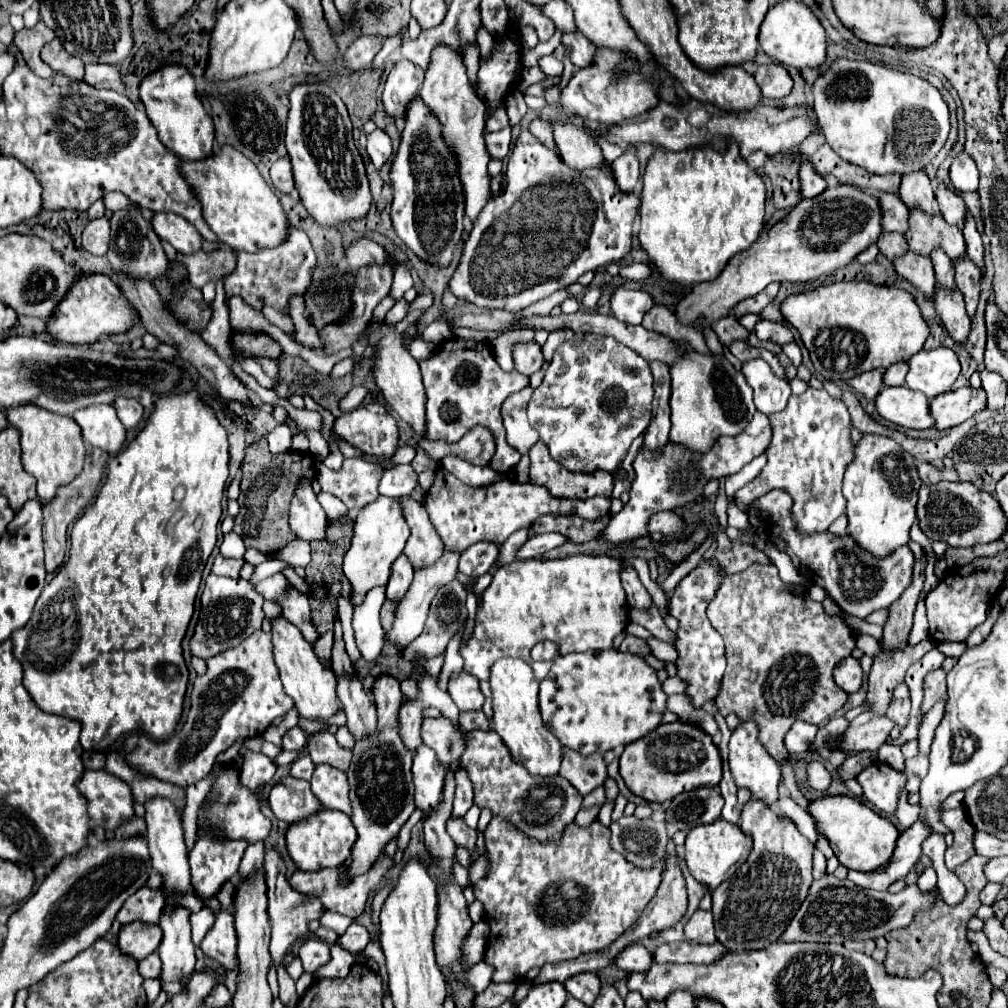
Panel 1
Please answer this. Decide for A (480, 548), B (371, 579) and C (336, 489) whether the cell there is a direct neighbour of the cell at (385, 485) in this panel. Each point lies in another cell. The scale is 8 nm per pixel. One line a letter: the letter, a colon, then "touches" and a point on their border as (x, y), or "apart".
A: apart
B: touches (390, 495)
C: touches (380, 480)

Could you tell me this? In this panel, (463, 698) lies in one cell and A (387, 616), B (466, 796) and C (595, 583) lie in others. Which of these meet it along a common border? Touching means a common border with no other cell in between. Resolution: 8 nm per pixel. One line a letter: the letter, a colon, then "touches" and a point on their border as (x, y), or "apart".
A: apart
B: apart
C: touches (472, 675)

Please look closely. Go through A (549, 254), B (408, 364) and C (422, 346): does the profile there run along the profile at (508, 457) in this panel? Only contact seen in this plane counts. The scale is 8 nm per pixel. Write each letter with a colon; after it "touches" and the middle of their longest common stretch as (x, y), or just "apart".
A: apart
B: touches (425, 396)
C: touches (429, 355)

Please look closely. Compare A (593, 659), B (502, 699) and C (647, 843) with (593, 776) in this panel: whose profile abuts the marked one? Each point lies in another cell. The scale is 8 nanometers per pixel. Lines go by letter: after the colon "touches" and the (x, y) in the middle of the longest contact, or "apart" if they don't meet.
A: touches (582, 754)
B: touches (562, 762)
C: apart

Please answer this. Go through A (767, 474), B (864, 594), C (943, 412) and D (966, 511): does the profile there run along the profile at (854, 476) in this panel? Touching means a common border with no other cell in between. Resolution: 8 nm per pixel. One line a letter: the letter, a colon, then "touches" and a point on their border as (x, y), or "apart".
A: touches (843, 479)
B: touches (869, 553)
C: apart
D: touches (916, 502)

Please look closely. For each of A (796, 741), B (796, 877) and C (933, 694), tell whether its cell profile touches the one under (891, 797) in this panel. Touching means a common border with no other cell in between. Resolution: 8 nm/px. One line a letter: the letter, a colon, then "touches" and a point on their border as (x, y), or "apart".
A: apart
B: apart
C: apart

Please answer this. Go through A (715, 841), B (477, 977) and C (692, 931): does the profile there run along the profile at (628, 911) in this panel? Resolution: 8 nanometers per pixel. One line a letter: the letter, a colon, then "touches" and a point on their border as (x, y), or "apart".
A: apart
B: touches (491, 966)
C: apart

